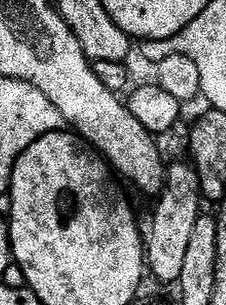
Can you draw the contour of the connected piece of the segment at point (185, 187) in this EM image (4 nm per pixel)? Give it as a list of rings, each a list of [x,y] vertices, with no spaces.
[[[172,162],[164,173],[164,189],[155,201],[152,225],[146,228],[144,236],[144,259],[147,271],[164,284],[175,285],[182,274],[182,266],[188,252],[190,237],[194,235],[194,225],[202,215],[202,197],[196,168],[191,162]]]

